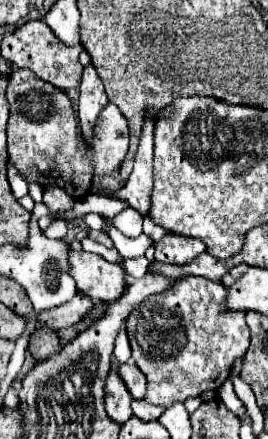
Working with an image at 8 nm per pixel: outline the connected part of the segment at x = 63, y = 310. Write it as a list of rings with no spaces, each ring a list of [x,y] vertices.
[[[77,292],[75,298],[69,300],[67,304],[41,312],[39,322],[57,328],[62,333],[60,341],[64,346],[77,336],[73,327],[83,320],[83,316],[87,316],[87,312],[91,312],[91,308],[95,308],[93,300],[89,296],[83,296],[83,292]]]

